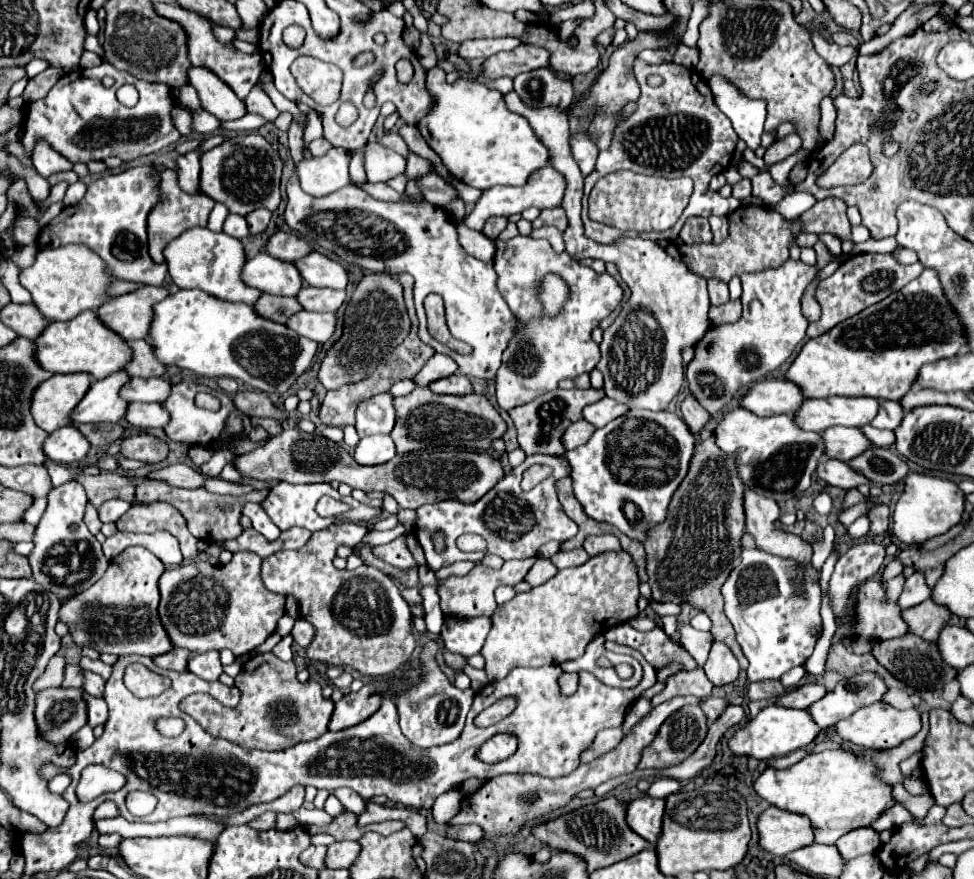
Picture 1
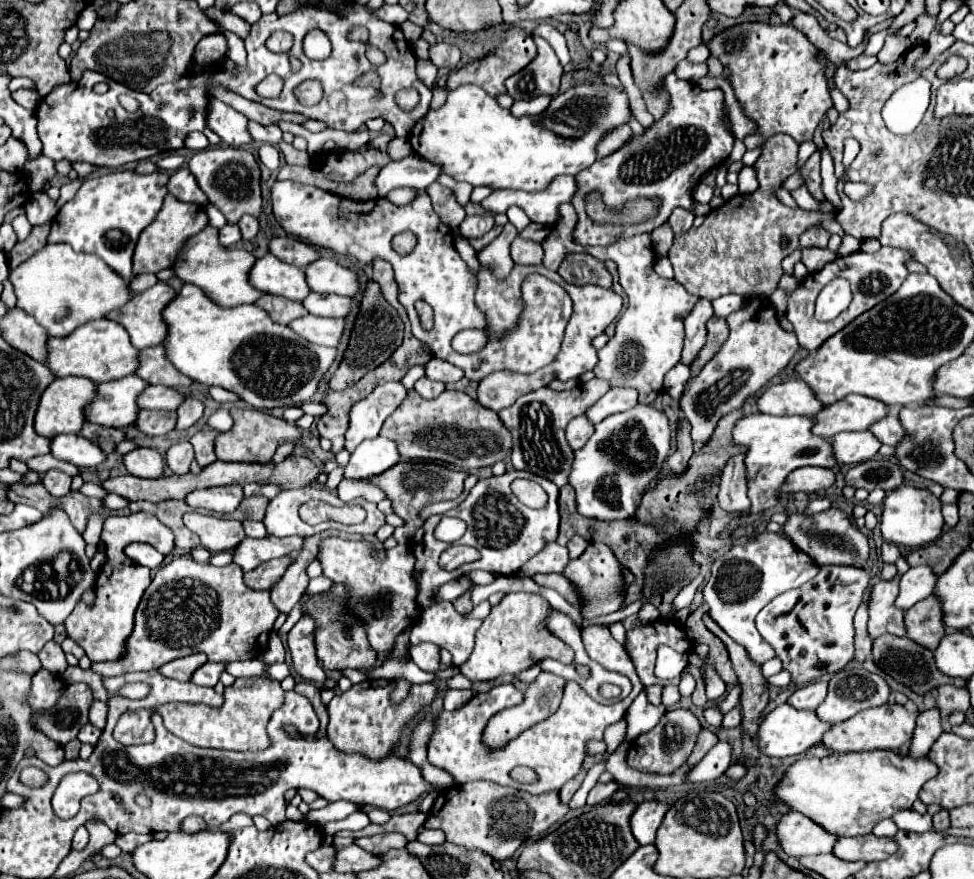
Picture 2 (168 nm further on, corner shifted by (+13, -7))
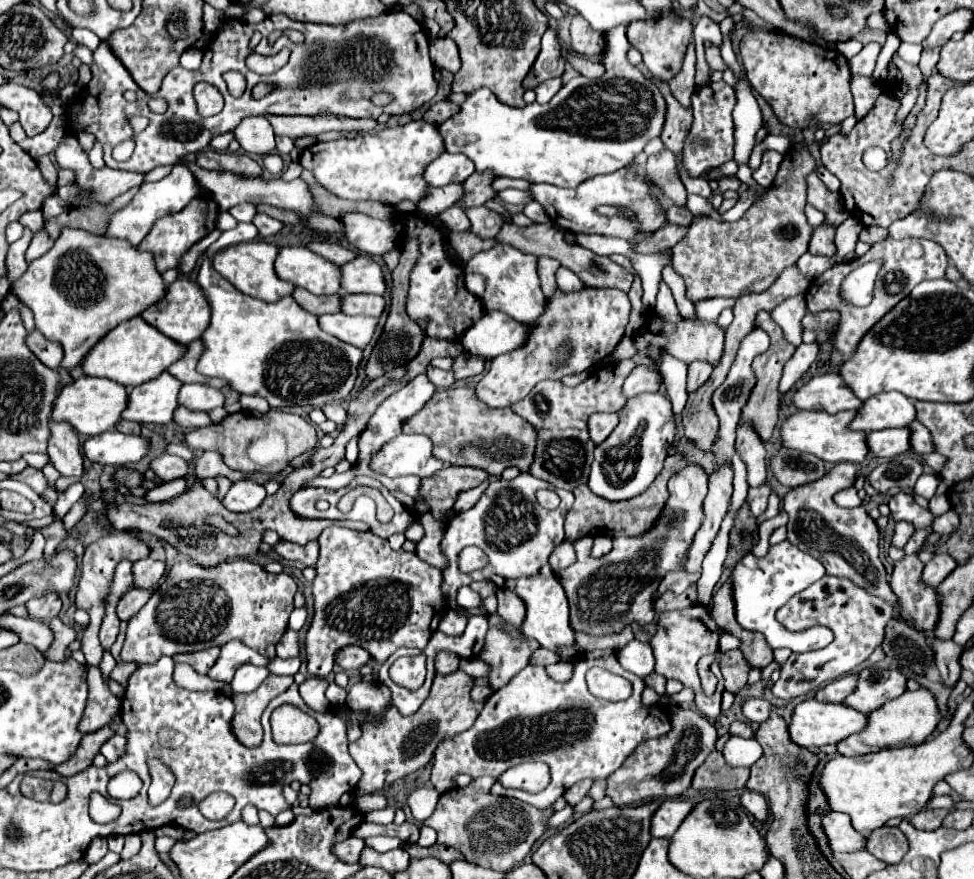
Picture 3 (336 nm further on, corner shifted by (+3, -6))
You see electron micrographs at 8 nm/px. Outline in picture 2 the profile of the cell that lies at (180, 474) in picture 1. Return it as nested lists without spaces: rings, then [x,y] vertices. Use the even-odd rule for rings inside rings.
[[[227,485],[227,487],[209,487],[209,489],[195,489],[185,497],[185,503],[193,509],[217,511],[217,513],[231,513],[243,501],[243,487],[241,485]]]

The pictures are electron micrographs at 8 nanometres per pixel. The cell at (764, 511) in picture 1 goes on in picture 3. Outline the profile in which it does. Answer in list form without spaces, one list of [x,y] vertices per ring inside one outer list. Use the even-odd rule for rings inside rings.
[[[739,422],[737,424],[737,450],[747,464],[747,482],[749,486],[761,486],[767,478],[767,464],[765,464],[765,446],[755,432],[753,424]]]

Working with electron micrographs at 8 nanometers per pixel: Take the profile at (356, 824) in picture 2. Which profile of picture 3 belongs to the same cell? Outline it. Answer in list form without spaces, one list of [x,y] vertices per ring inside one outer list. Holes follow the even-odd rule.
[[[387,806],[384,809],[376,810],[368,813],[365,816],[366,822],[376,823],[376,824],[389,824],[393,822],[395,816],[396,808],[393,806]]]

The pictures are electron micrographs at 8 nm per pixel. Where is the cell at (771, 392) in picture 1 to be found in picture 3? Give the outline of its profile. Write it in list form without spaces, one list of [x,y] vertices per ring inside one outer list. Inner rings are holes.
[[[829,372],[811,378],[797,390],[793,402],[799,410],[825,410],[829,414],[841,410],[859,410],[863,400],[853,396],[853,390],[845,384],[841,374]]]

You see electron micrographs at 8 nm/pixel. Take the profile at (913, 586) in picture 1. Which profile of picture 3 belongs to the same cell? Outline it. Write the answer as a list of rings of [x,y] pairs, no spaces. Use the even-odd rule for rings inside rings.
[[[933,554],[933,558],[925,564],[923,570],[923,582],[929,586],[939,586],[953,570],[955,570],[957,562],[947,556],[947,554]]]

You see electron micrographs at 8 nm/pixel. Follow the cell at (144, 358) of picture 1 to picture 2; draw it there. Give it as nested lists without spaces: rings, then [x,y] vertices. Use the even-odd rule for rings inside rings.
[[[147,347],[139,351],[139,367],[135,371],[137,377],[147,381],[149,385],[165,385],[165,387],[183,387],[189,385],[191,379],[179,373],[163,353],[163,347]]]

